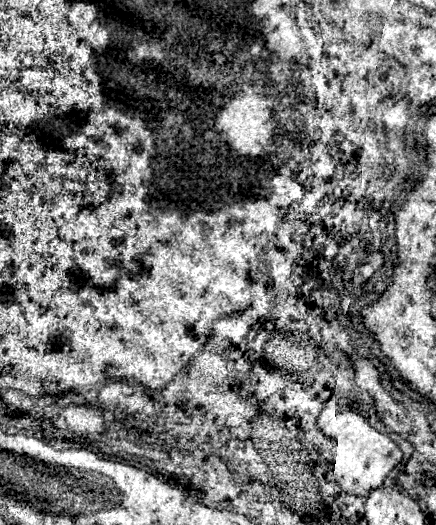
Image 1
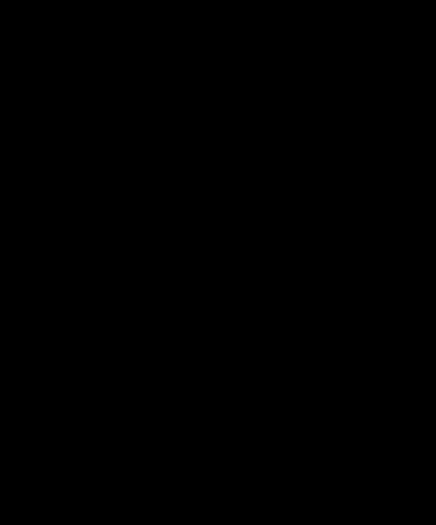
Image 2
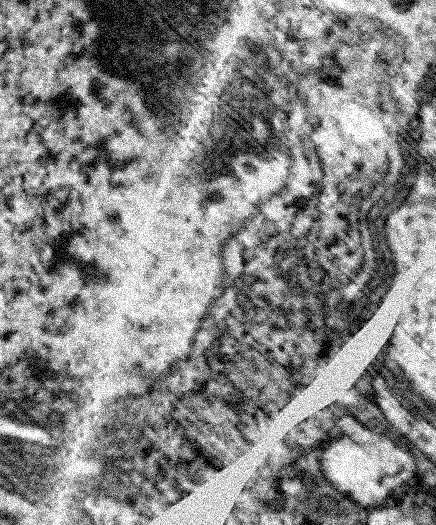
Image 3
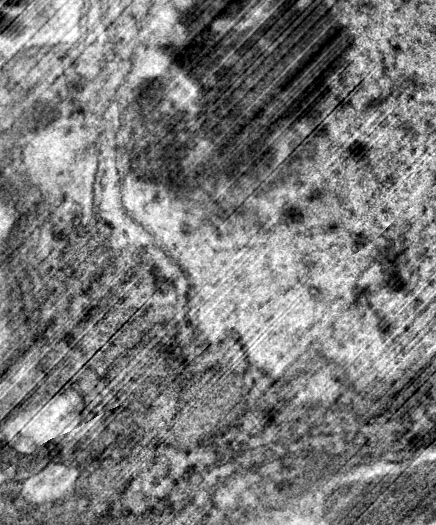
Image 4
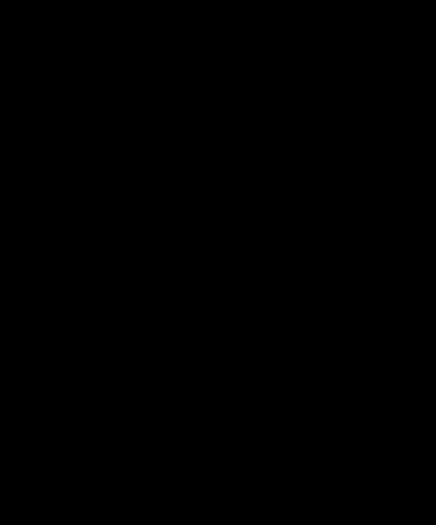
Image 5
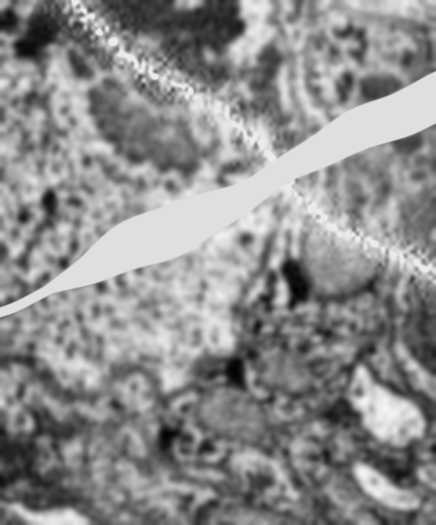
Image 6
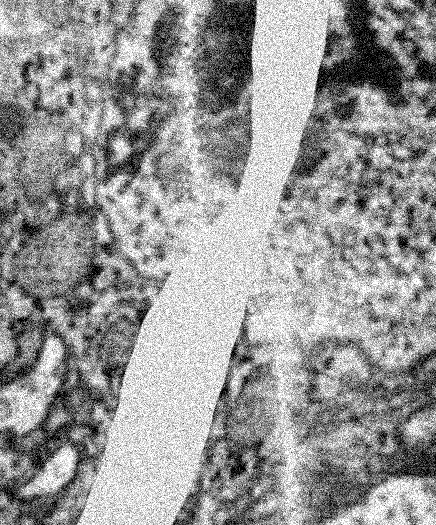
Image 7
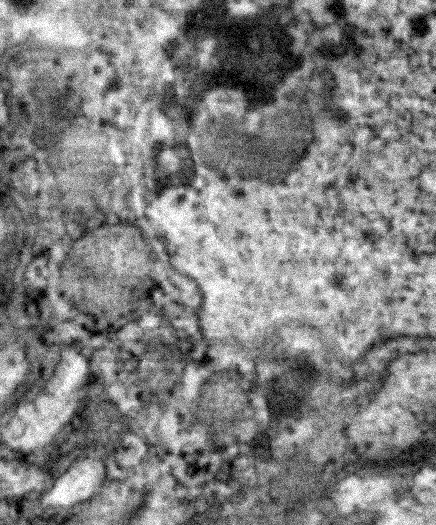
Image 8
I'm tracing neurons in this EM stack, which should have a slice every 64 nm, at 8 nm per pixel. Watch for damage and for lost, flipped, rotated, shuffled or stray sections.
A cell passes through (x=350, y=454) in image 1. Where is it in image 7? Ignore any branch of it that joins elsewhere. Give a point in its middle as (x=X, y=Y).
(x=23, y=406)

